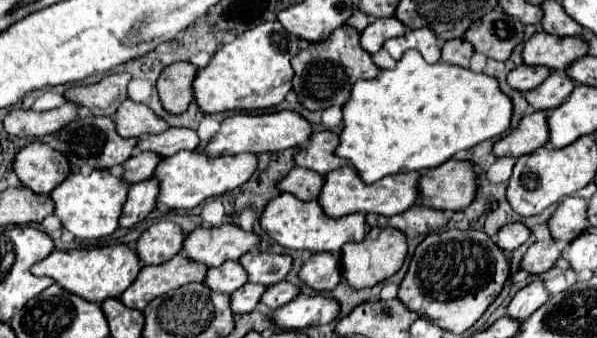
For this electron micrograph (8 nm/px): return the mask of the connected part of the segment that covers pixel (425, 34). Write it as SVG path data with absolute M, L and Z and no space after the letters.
M407 29L405 35L387 39L387 43L383 47L389 51L389 55L395 61L399 61L401 55L409 49L417 49L427 63L437 63L441 59L439 39L429 29Z

